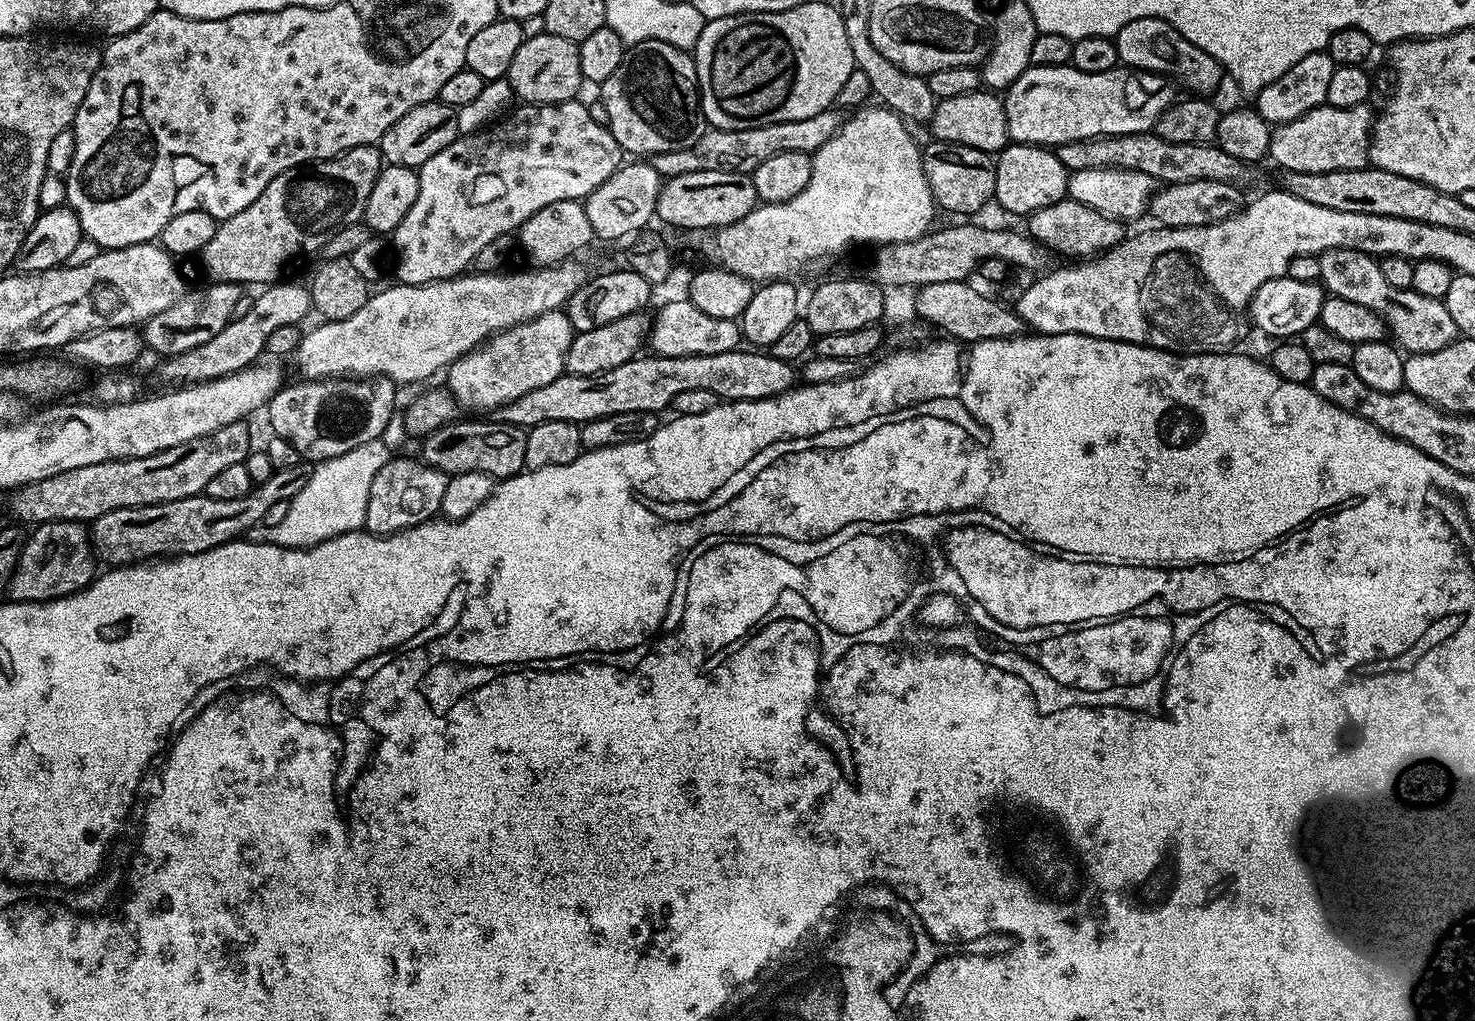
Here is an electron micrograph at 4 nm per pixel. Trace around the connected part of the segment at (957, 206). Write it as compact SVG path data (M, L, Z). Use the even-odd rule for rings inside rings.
M931 142L922 148L922 166L936 196L937 205L948 212L968 218L983 210L996 194L996 162L989 153L974 150L974 146Z

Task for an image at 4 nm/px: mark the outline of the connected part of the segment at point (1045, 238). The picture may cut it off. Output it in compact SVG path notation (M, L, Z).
M1067 198L1054 202L1054 206L1042 206L1042 210L1027 217L1026 224L1027 235L1037 244L1048 250L1054 248L1064 256L1072 256L1068 258L1095 258L1110 251L1126 236L1125 225L1121 221L1108 218L1090 206L1082 206L1082 202Z

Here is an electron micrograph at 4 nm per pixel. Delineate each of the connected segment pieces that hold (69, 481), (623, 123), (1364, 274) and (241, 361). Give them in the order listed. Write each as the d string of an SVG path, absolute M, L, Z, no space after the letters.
M244 422L222 426L222 430L214 430L202 438L190 438L190 442L182 442L182 446L170 446L170 450L162 450L146 458L78 466L78 470L66 470L62 474L54 474L54 478L24 484L11 493L12 512L21 520L21 525L27 526L45 524L51 520L91 522L110 510L199 496L210 478L229 466L243 464L253 447L248 426Z
M647 40L631 45L625 51L622 62L606 82L599 85L599 103L606 106L607 128L614 134L618 146L625 153L633 152L636 158L651 158L666 150L682 150L694 146L706 130L704 111L700 108L700 83L696 77L696 61L683 48L675 48L666 42Z
M1331 248L1329 252L1320 253L1319 258L1319 283L1331 295L1346 298L1346 302L1358 302L1360 306L1374 310L1383 318L1391 339L1405 353L1430 354L1450 346L1457 339L1456 323L1443 299L1426 298L1411 288L1390 286L1390 282L1386 282L1386 277L1382 275L1377 257L1349 248Z
M273 282L263 289L259 297L253 299L250 311L243 318L232 320L219 334L214 334L210 342L202 342L202 346L194 346L194 350L186 350L177 356L169 356L163 361L160 376L169 380L172 386L198 384L202 380L213 380L219 376L228 376L255 364L265 355L266 338L270 338L273 330L281 326L299 325L300 320L313 311L312 294L307 287L300 284L284 284Z

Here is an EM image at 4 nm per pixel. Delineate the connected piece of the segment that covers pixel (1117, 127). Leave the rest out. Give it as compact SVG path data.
M1071 63L1062 66L1032 64L1002 96L1006 110L1008 139L1018 144L1059 146L1066 142L1078 142L1099 136L1129 136L1152 132L1165 112L1173 107L1177 99L1175 86L1177 87L1161 72L1142 72L1127 66L1102 70L1102 74L1086 74L1073 68Z

